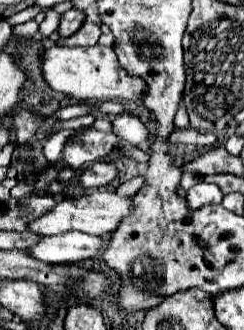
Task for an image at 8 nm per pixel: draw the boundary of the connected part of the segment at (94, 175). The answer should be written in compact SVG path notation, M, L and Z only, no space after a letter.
M94 163L90 169L82 171L80 183L86 189L94 189L110 185L116 177L118 177L118 167L114 163Z

